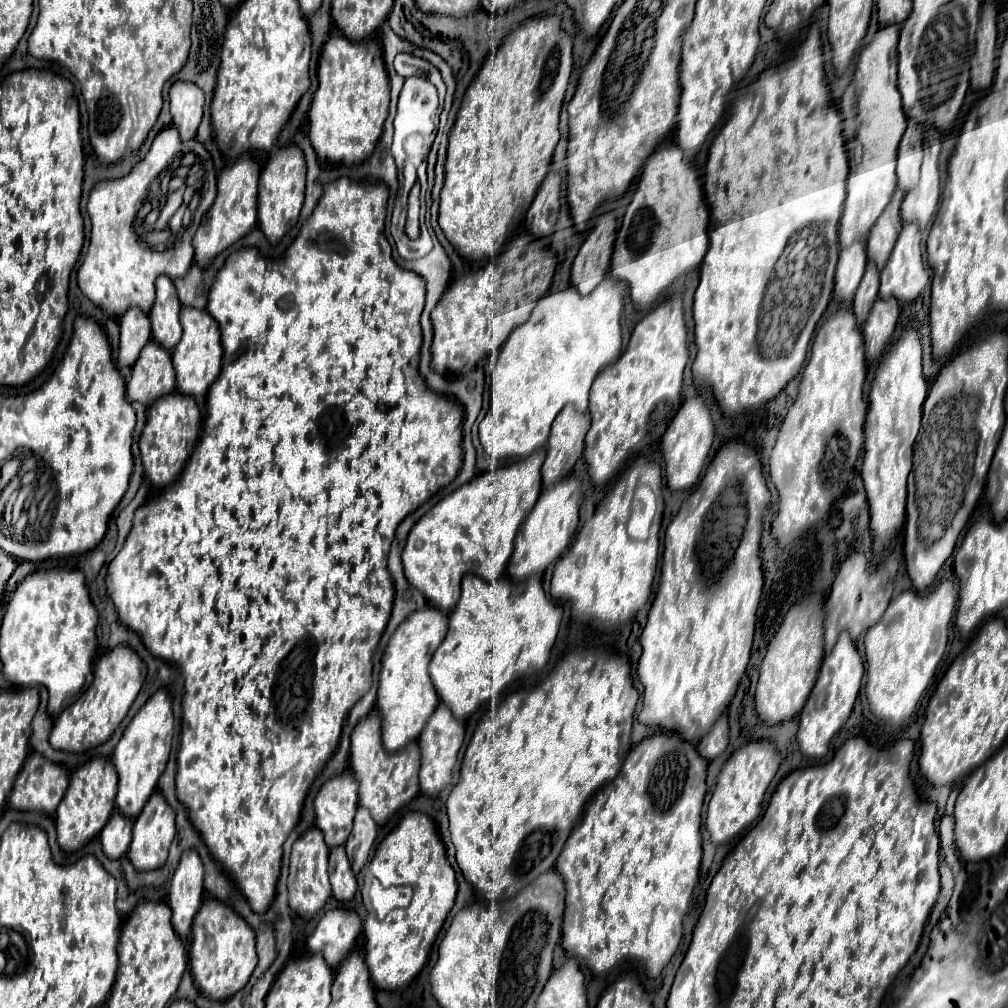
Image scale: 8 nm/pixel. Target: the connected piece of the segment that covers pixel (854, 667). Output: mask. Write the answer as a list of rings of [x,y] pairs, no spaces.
[[[842,631],[832,653],[824,657],[816,685],[814,685],[814,689],[812,689],[812,693],[810,693],[802,713],[800,713],[800,727],[798,727],[796,739],[798,739],[802,755],[824,757],[828,753],[830,739],[840,731],[840,727],[846,723],[846,719],[852,713],[854,701],[856,701],[858,691],[860,691],[862,675],[864,675],[862,657],[858,655],[848,631]]]

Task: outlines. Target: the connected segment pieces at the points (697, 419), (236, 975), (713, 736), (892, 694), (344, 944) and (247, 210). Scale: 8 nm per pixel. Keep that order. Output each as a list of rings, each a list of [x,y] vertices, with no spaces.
[[[688,397],[682,407],[678,409],[678,413],[674,415],[674,419],[670,421],[666,433],[662,435],[662,455],[664,455],[664,463],[666,463],[666,481],[668,487],[672,491],[682,491],[682,489],[690,489],[706,463],[710,445],[714,439],[714,425],[710,419],[710,409],[706,407],[702,397]]]
[[[206,899],[194,919],[190,967],[200,991],[216,1001],[224,1001],[240,991],[256,967],[256,933],[254,929],[226,903]]]
[[[722,715],[698,743],[698,753],[710,761],[718,757],[726,749],[726,745],[728,745],[728,719],[726,715]]]
[[[942,581],[930,595],[922,597],[912,591],[900,593],[896,599],[890,601],[886,613],[882,619],[868,629],[864,643],[866,643],[866,699],[870,705],[870,711],[878,717],[884,719],[890,725],[900,725],[904,719],[908,719],[920,701],[922,693],[926,691],[930,679],[936,673],[936,667],[946,651],[948,643],[948,623],[956,611],[956,601],[958,601],[958,589],[954,587],[952,581]]]
[[[326,911],[318,921],[314,933],[308,937],[308,949],[312,953],[322,953],[330,967],[338,967],[340,961],[356,945],[360,929],[362,921],[354,911]]]
[[[242,155],[232,165],[224,167],[224,171],[218,177],[218,195],[214,205],[208,209],[204,215],[196,235],[194,235],[194,251],[196,251],[196,263],[206,267],[210,261],[230,247],[232,243],[240,241],[254,225],[256,225],[256,215],[258,215],[258,195],[256,195],[256,185],[258,185],[258,175],[260,175],[260,165],[250,157]]]

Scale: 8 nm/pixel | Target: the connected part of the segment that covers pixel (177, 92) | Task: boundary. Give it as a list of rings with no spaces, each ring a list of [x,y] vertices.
[[[176,81],[170,87],[170,113],[172,123],[180,133],[182,141],[194,139],[198,123],[202,119],[204,93],[190,81]]]

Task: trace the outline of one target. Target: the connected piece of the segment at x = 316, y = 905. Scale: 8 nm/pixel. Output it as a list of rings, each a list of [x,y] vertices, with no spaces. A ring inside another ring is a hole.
[[[310,827],[292,845],[288,895],[290,895],[290,899],[288,899],[290,907],[306,919],[314,917],[324,907],[326,899],[332,895],[330,881],[328,881],[328,847],[326,847],[326,841],[322,839],[322,831],[318,831],[318,827]]]

